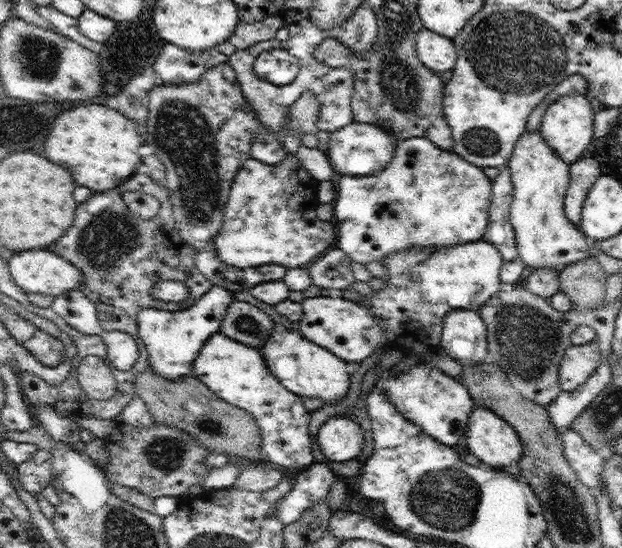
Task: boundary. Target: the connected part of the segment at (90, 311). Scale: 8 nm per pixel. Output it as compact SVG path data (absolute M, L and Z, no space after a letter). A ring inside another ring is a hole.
M72 288L54 296L51 309L82 334L103 333L95 305L82 289Z

